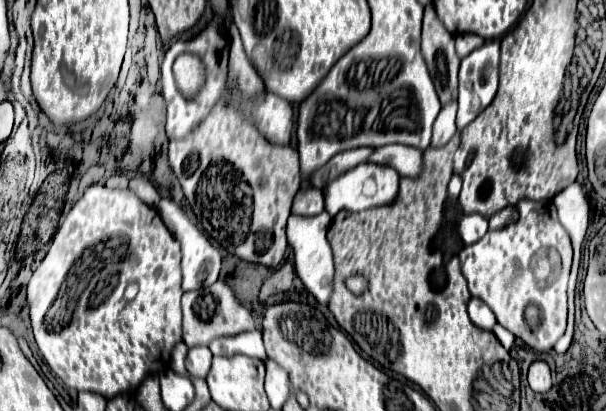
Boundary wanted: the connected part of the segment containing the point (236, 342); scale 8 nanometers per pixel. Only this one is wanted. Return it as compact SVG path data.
M241 332L237 336L227 336L227 338L217 338L209 344L209 350L215 356L233 356L233 354L245 354L249 358L259 358L265 360L265 348L261 340L261 332Z

